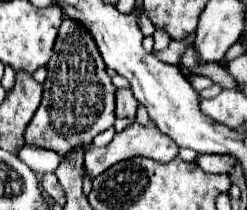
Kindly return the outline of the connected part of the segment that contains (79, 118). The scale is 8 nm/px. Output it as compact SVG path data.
M63 16L53 56L47 62L47 78L43 82L43 100L25 130L25 142L55 150L65 156L77 146L91 146L91 140L115 124L115 92L117 88L107 74L107 66L93 42L93 36L73 18Z

